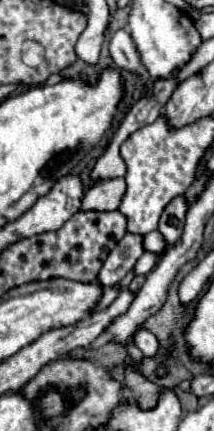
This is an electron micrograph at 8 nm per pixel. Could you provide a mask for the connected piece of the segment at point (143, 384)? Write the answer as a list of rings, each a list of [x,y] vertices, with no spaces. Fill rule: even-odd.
[[[126,364],[126,376],[124,382],[132,394],[132,400],[140,404],[140,408],[156,408],[156,396],[160,396],[160,388],[156,382],[144,378],[136,364]]]

